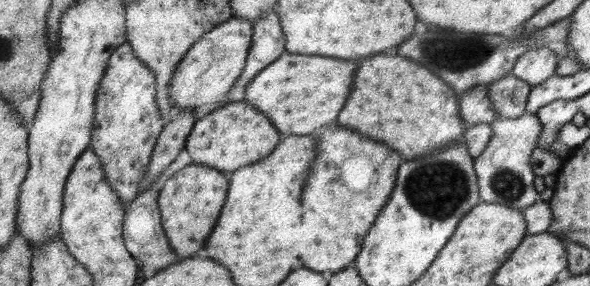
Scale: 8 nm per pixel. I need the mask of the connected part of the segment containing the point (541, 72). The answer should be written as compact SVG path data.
M532 48L519 57L512 75L519 77L533 88L555 75L560 60L561 57L550 48Z

